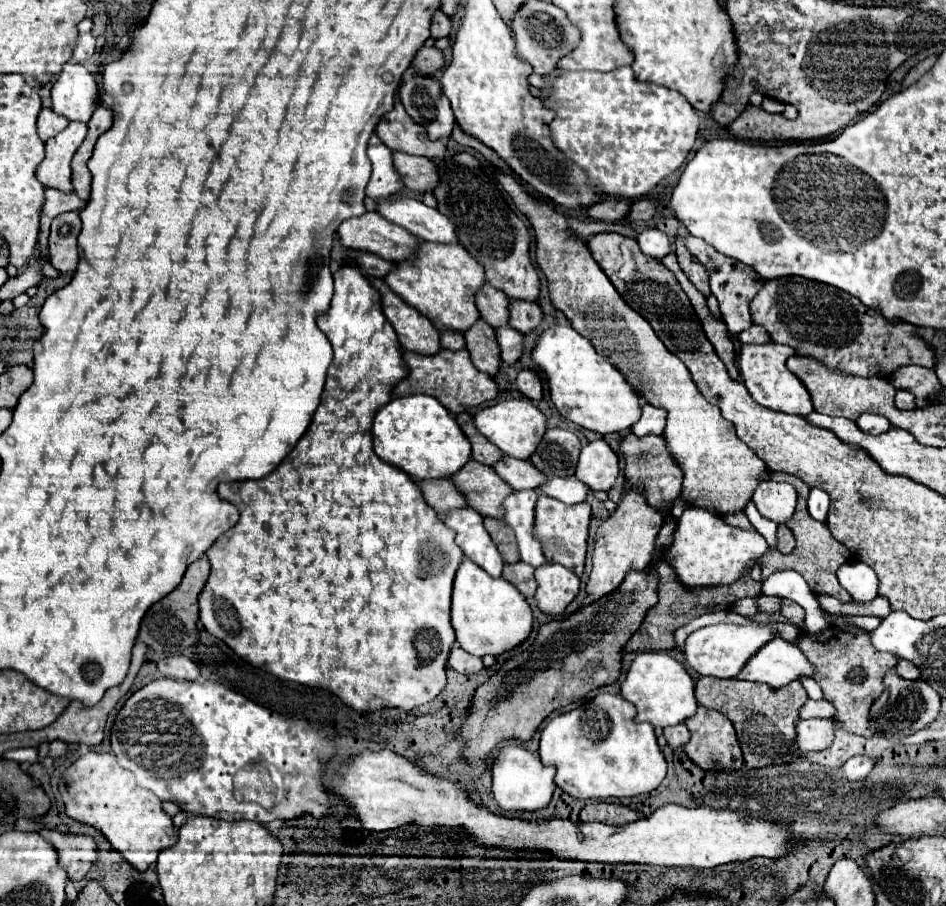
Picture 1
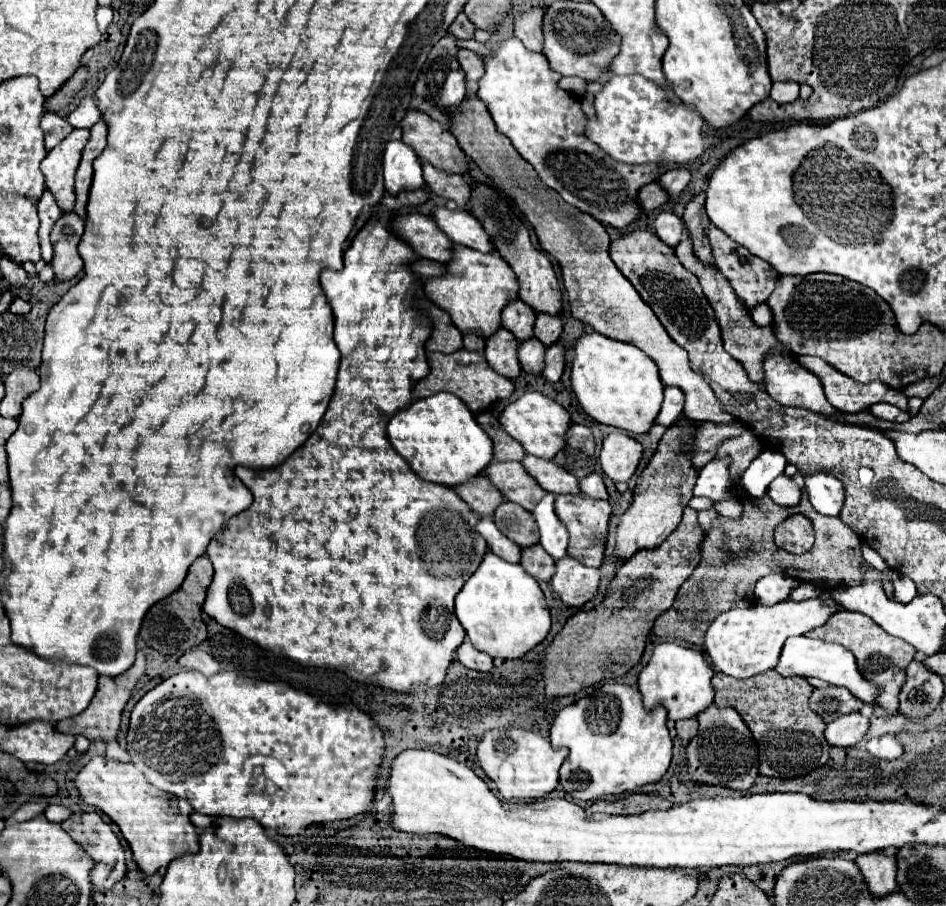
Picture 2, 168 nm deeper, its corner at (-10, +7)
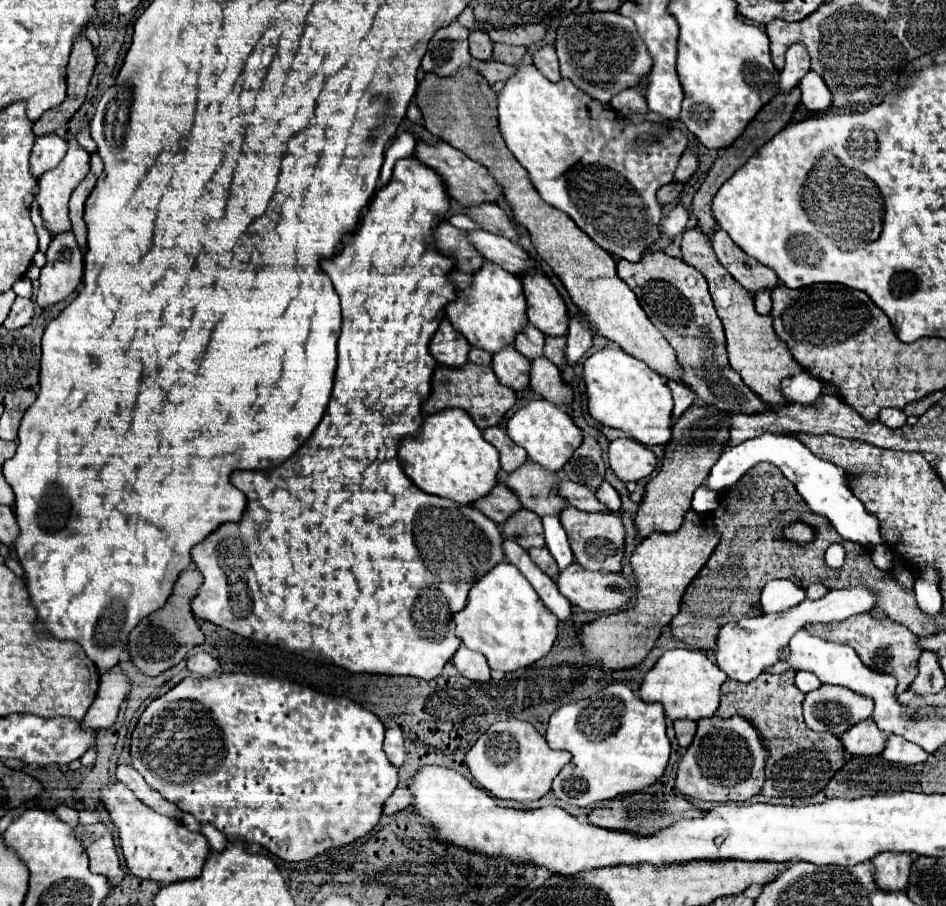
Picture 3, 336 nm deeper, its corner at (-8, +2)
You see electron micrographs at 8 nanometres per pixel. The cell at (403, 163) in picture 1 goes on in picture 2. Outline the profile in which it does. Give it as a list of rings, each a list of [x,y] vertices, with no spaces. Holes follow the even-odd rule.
[[[422,163],[424,169],[424,181],[428,189],[440,197],[452,199],[458,209],[468,211],[468,201],[470,201],[470,183],[462,175],[448,175],[430,163]]]

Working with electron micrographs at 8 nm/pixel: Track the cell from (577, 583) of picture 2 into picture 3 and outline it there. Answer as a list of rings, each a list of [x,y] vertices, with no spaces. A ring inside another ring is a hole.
[[[578,562],[560,570],[556,584],[558,584],[560,594],[564,598],[568,598],[574,608],[580,608],[580,610],[612,612],[612,610],[618,610],[632,600],[632,588],[630,588],[628,580],[624,580],[620,574],[612,574],[612,572],[606,572],[606,570],[592,572],[592,570],[582,568]]]

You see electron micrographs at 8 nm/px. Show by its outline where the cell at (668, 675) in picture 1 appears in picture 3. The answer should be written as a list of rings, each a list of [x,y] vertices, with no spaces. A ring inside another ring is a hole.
[[[672,648],[666,650],[654,668],[646,674],[640,686],[640,698],[644,702],[660,702],[668,720],[702,720],[716,714],[720,704],[720,686],[726,680],[726,674],[700,650]]]

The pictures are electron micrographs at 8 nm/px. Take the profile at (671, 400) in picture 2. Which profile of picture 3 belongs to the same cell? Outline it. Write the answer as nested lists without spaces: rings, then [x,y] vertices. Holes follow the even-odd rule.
[[[670,380],[670,382],[668,382],[668,388],[672,390],[672,398],[674,398],[672,420],[678,420],[678,418],[682,416],[682,412],[694,404],[696,394],[694,394],[690,388],[686,388],[686,386],[682,386],[682,384],[674,382],[674,380]]]

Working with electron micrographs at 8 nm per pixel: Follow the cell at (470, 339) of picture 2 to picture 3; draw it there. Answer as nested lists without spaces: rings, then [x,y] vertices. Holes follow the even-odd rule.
[[[472,348],[470,354],[468,354],[468,358],[474,364],[490,364],[492,362],[492,354],[486,352],[486,350],[480,350],[480,348]]]

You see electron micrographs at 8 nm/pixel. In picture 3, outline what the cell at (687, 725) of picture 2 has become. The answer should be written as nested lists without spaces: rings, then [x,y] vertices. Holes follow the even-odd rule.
[[[676,720],[674,722],[674,730],[676,730],[676,740],[680,746],[688,746],[696,734],[696,722],[692,720]]]

